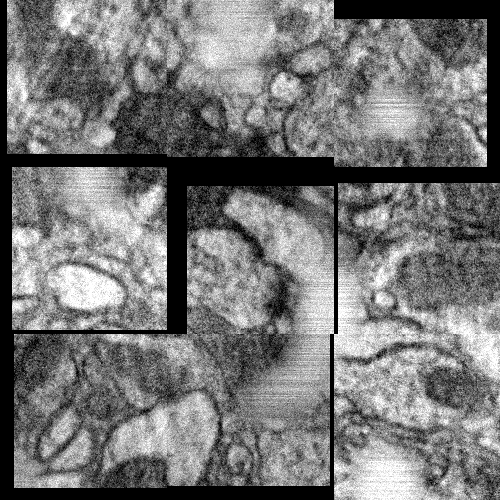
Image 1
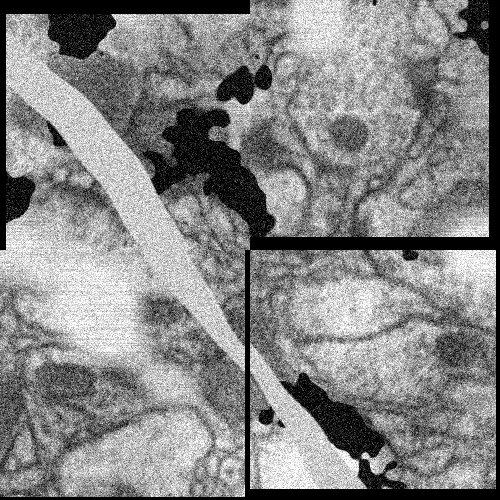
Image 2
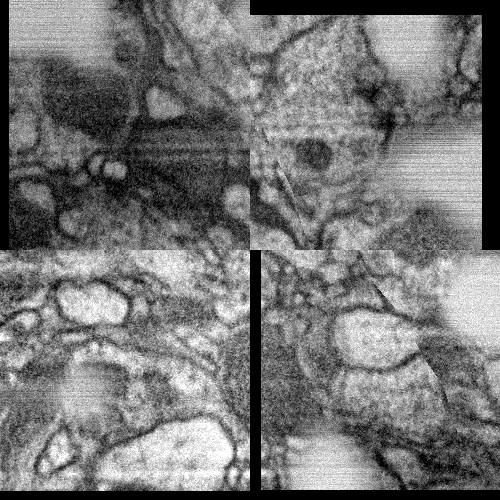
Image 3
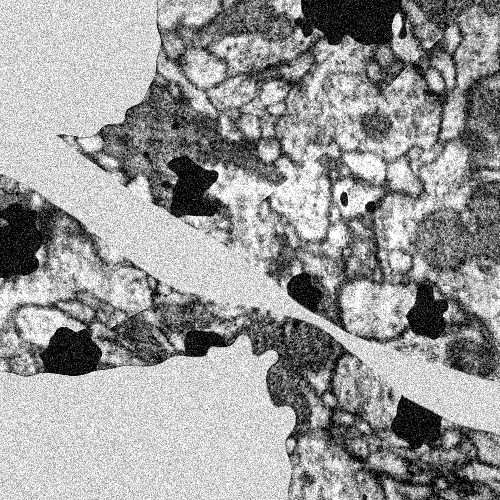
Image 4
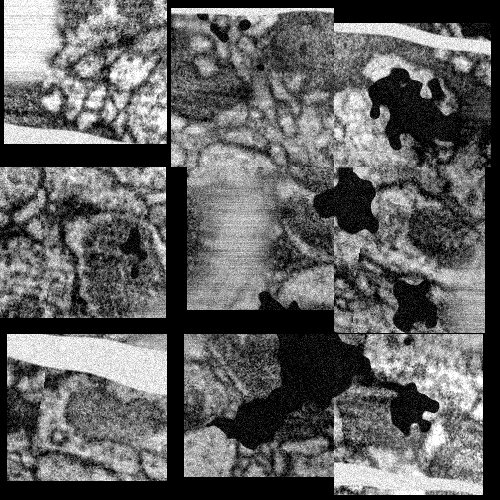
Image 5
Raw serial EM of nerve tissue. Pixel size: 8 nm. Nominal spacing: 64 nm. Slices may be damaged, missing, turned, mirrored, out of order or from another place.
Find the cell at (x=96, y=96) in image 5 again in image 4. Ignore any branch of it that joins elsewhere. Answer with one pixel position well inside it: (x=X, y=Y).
(x=249, y=124)

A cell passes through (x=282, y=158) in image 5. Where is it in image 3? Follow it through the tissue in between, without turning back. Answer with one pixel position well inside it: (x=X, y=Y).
(x=147, y=334)

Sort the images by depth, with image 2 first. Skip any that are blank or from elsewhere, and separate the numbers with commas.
2, 3, 4, 1, 5

